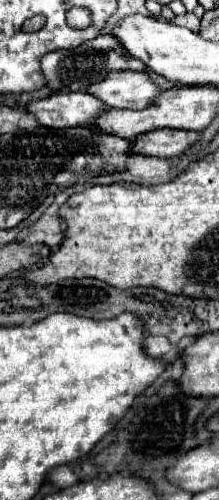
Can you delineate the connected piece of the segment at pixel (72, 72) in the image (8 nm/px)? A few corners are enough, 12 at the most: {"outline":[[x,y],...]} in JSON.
{"outline":[[112,34],[40,60],[52,92],[80,92],[112,70],[146,72]]}

